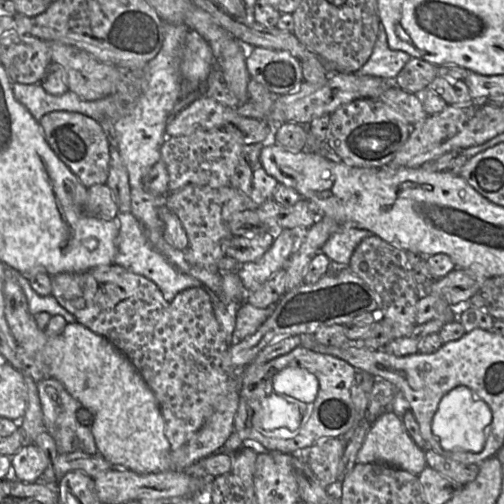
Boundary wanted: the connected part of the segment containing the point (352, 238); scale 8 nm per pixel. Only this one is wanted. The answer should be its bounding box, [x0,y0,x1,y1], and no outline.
[320,227,371,267]

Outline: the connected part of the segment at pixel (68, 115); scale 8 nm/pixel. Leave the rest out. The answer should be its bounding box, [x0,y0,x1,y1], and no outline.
[38,111,110,188]

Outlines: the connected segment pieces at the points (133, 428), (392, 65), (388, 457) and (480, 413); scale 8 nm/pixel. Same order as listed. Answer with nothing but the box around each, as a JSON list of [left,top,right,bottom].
[[4,276,173,473],[356,23,411,80],[356,410,427,476],[432,386,492,453]]

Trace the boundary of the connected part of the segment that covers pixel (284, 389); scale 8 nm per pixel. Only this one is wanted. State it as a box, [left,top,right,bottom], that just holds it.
[272,367,319,404]

